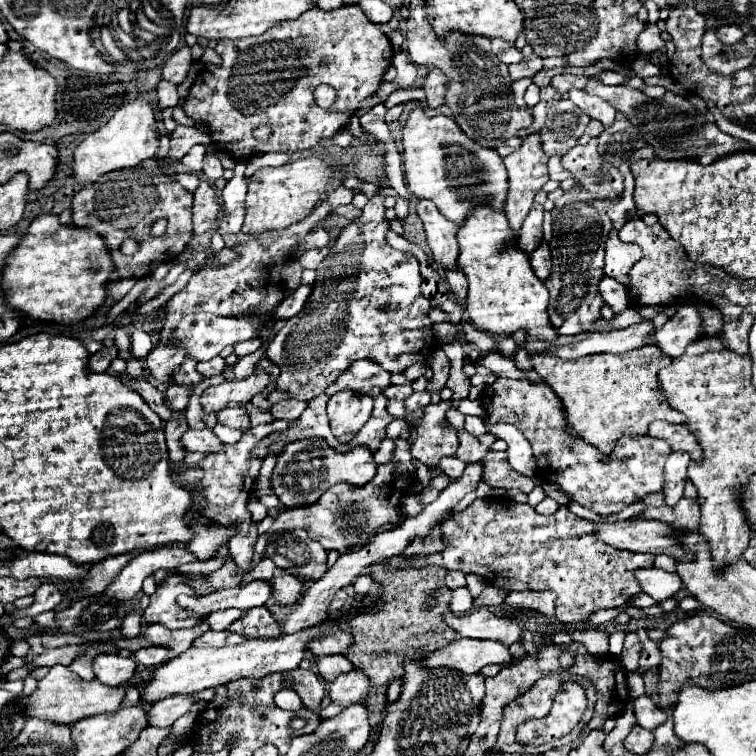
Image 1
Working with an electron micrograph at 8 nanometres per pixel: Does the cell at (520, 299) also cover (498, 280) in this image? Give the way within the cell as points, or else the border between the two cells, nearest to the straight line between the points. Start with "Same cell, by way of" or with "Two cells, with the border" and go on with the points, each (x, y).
Same cell, by way of (513, 286)

